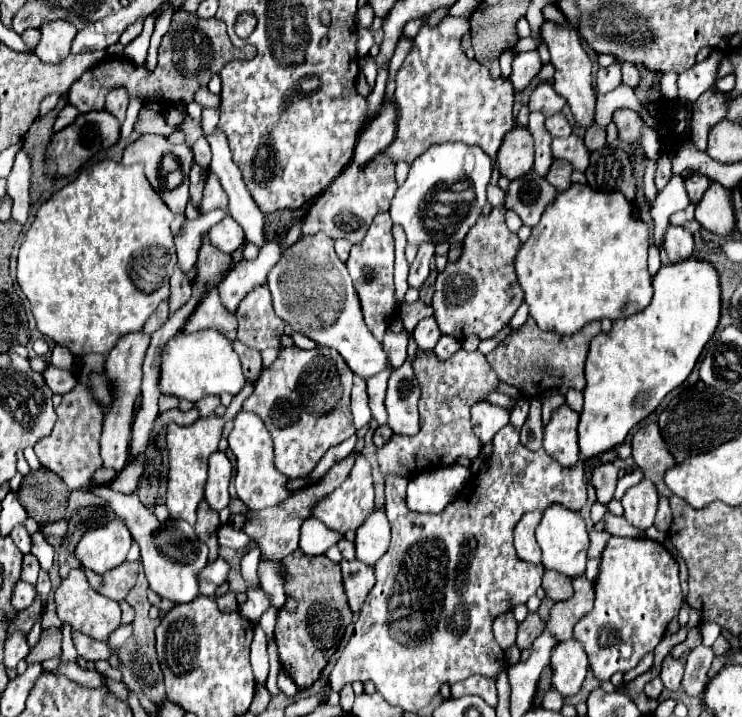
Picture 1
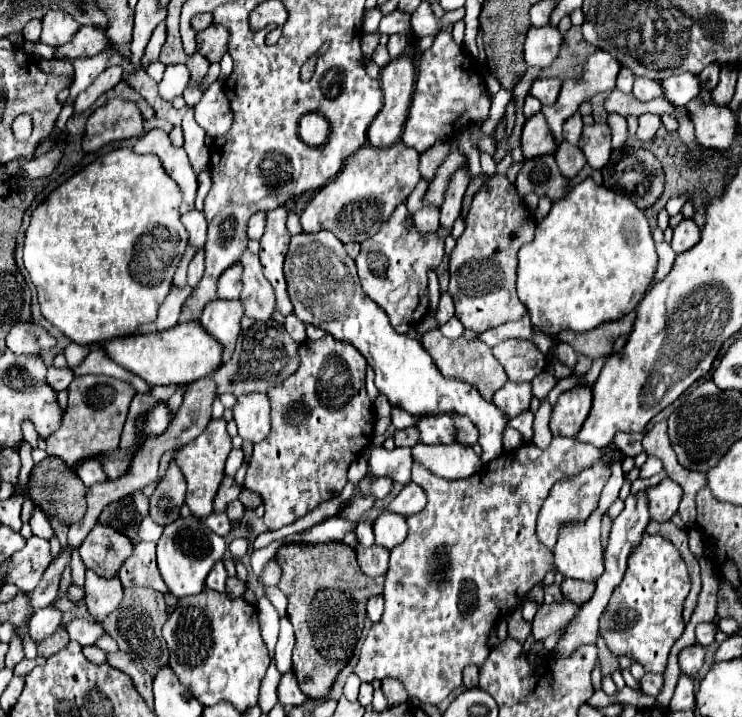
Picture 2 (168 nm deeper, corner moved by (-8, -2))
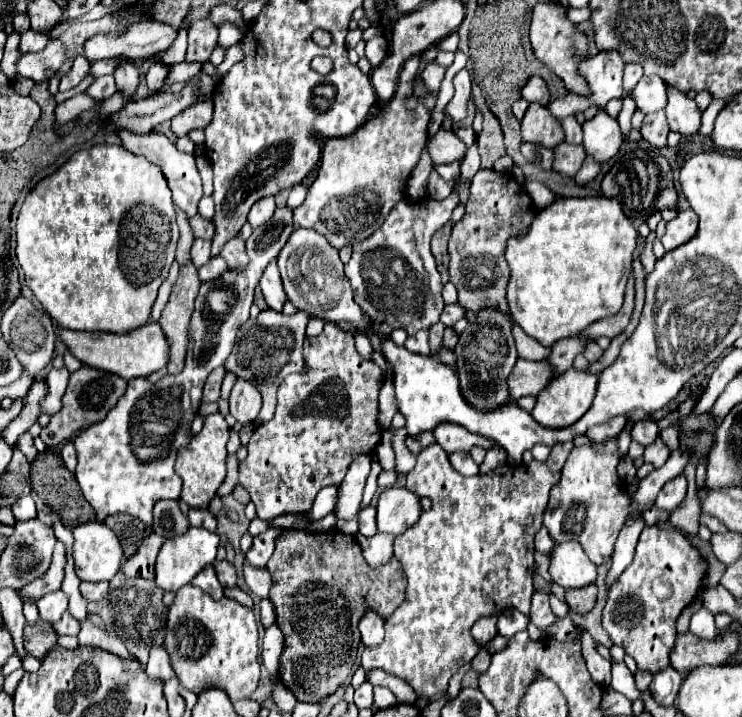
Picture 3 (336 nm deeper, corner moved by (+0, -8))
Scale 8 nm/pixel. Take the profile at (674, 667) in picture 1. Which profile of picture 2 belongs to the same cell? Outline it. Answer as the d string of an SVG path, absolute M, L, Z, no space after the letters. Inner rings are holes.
M694 644L694 646L690 646L690 648L684 648L684 650L680 652L680 656L678 656L680 670L682 670L684 674L688 674L688 676L694 676L694 674L702 668L704 656L706 656L706 650L704 650L704 646L700 646L700 644Z

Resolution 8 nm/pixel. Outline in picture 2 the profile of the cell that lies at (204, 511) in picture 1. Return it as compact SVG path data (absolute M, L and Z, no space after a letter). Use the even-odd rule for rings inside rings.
M224 478L222 484L220 484L220 488L218 488L218 494L214 498L214 512L224 512L226 506L228 506L228 502L238 498L240 490L242 488L236 484L234 478Z

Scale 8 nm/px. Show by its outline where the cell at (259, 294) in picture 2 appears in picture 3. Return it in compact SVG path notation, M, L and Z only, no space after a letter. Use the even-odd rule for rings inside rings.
M236 236L234 240L230 240L230 244L226 244L222 248L222 258L226 260L228 268L234 270L234 272L244 272L246 266L248 266L248 254L246 254L246 248L244 248L244 242L240 236Z

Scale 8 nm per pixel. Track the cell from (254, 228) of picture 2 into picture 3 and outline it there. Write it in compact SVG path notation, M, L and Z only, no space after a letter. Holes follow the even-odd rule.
M264 198L264 200L258 200L258 204L254 204L248 212L248 222L252 228L258 228L262 224L268 224L272 214L274 214L276 206L274 206L274 198Z

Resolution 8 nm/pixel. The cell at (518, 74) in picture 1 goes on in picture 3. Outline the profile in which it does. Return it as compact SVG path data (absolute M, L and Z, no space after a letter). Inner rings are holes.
M542 2L534 6L532 24L530 24L530 44L532 44L534 56L544 66L548 66L556 76L560 76L566 88L578 94L586 94L586 82L582 82L582 78L578 76L578 64L584 60L588 44L584 34L578 32L572 22L568 22L566 12L556 2Z

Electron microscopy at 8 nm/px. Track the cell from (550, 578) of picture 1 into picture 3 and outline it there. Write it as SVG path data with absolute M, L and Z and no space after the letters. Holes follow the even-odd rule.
M594 584L584 586L580 590L566 590L566 604L568 604L570 612L588 614L596 604L596 592L598 590Z

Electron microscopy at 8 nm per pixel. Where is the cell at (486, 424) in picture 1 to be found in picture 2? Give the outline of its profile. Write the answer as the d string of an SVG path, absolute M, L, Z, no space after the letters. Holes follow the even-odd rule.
M508 380L506 386L496 390L494 404L502 408L510 418L514 418L522 414L524 410L528 410L532 398L534 398L532 382L510 382Z

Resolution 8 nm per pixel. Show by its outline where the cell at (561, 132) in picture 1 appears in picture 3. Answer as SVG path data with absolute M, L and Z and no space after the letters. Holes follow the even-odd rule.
M574 116L562 120L562 130L564 130L566 144L580 144L582 142L582 126L576 122Z

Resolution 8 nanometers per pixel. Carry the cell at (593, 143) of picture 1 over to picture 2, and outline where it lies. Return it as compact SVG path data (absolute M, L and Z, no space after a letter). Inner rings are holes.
M610 114L608 116L608 124L612 128L612 146L614 148L622 148L626 138L628 138L628 126L626 126L626 118L618 116L618 114Z

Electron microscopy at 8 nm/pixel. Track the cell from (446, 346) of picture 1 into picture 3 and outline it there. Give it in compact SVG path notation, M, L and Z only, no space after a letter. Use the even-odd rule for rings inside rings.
M450 304L450 306L444 306L442 314L440 314L440 322L446 326L446 328L454 328L454 324L464 318L464 312L462 308L458 308L458 304Z

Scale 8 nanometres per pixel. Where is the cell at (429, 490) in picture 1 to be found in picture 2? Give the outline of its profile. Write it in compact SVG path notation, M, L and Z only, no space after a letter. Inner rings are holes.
M414 482L406 484L402 488L402 492L388 504L390 510L394 510L398 514L406 514L406 516L420 512L424 506L426 506L426 492Z

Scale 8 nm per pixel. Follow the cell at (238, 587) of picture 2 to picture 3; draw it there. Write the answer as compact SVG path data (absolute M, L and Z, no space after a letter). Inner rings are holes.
M222 560L222 562L214 562L214 568L216 568L218 580L224 588L234 588L236 586L236 570L234 570L232 564Z

